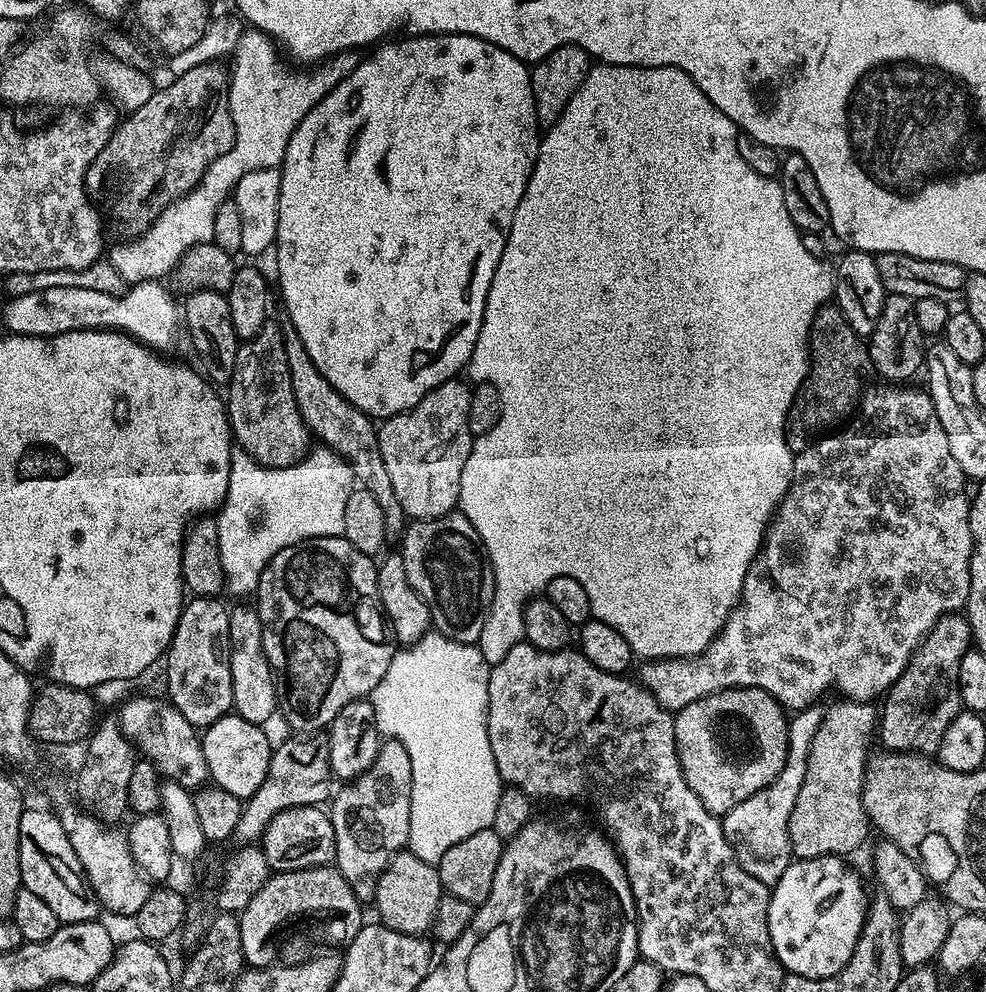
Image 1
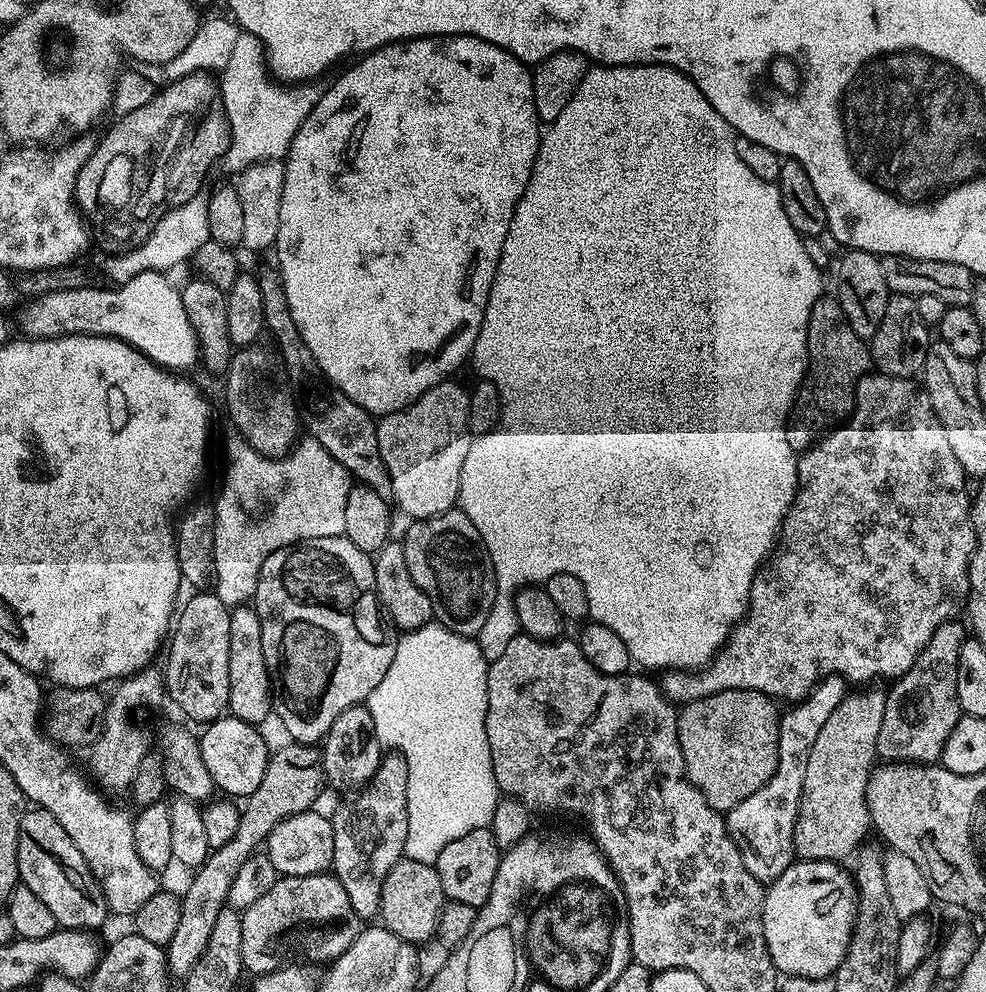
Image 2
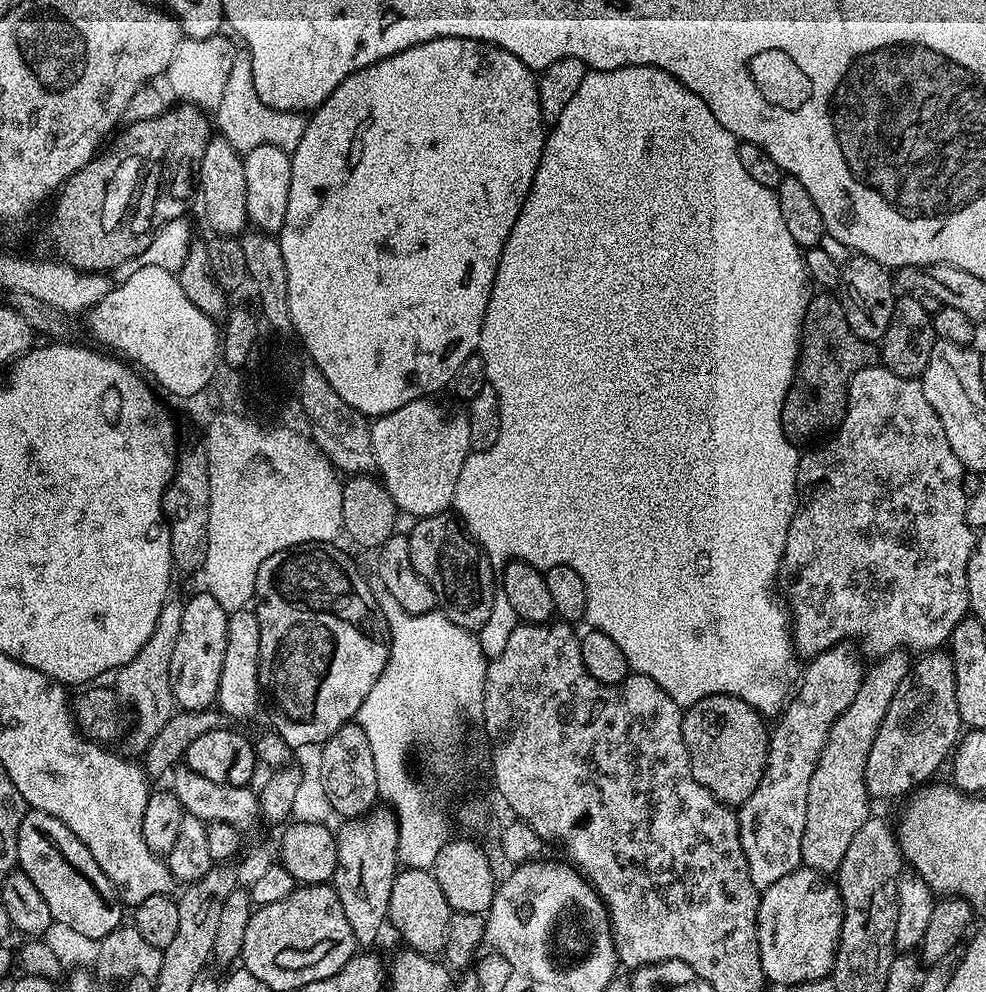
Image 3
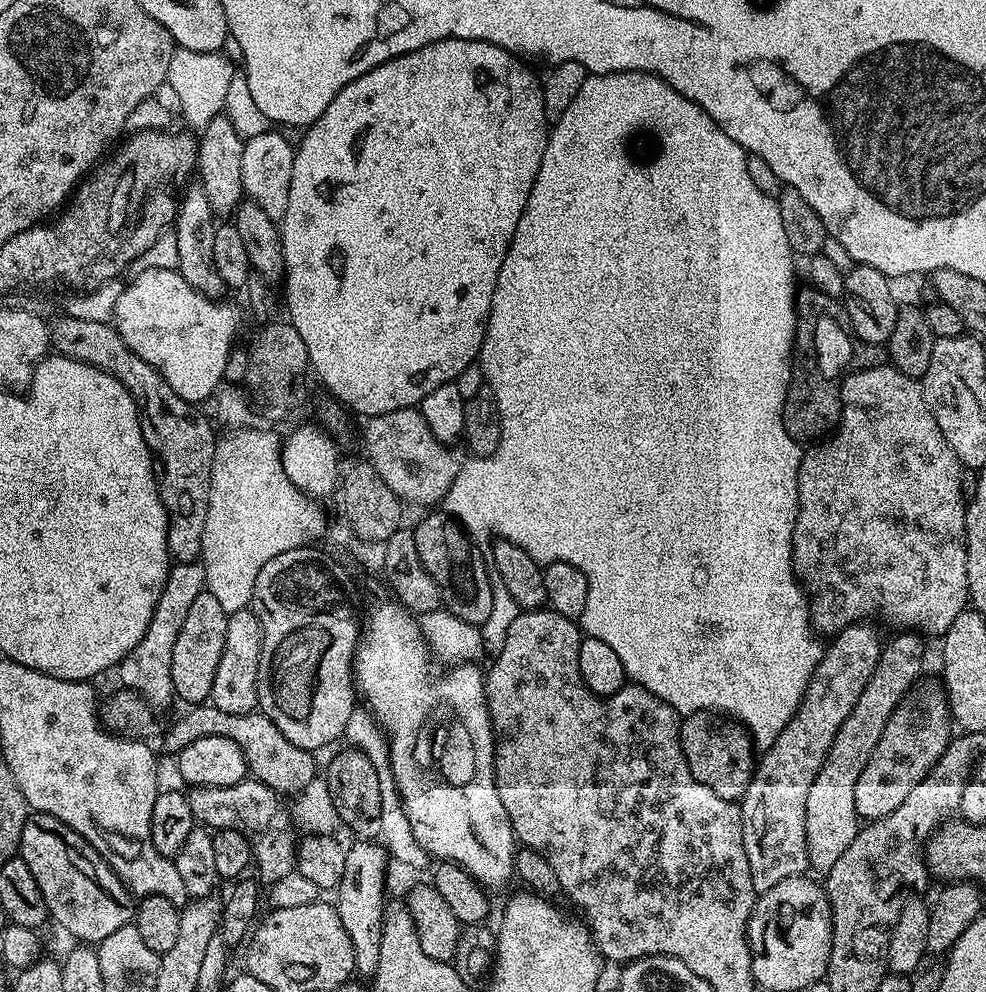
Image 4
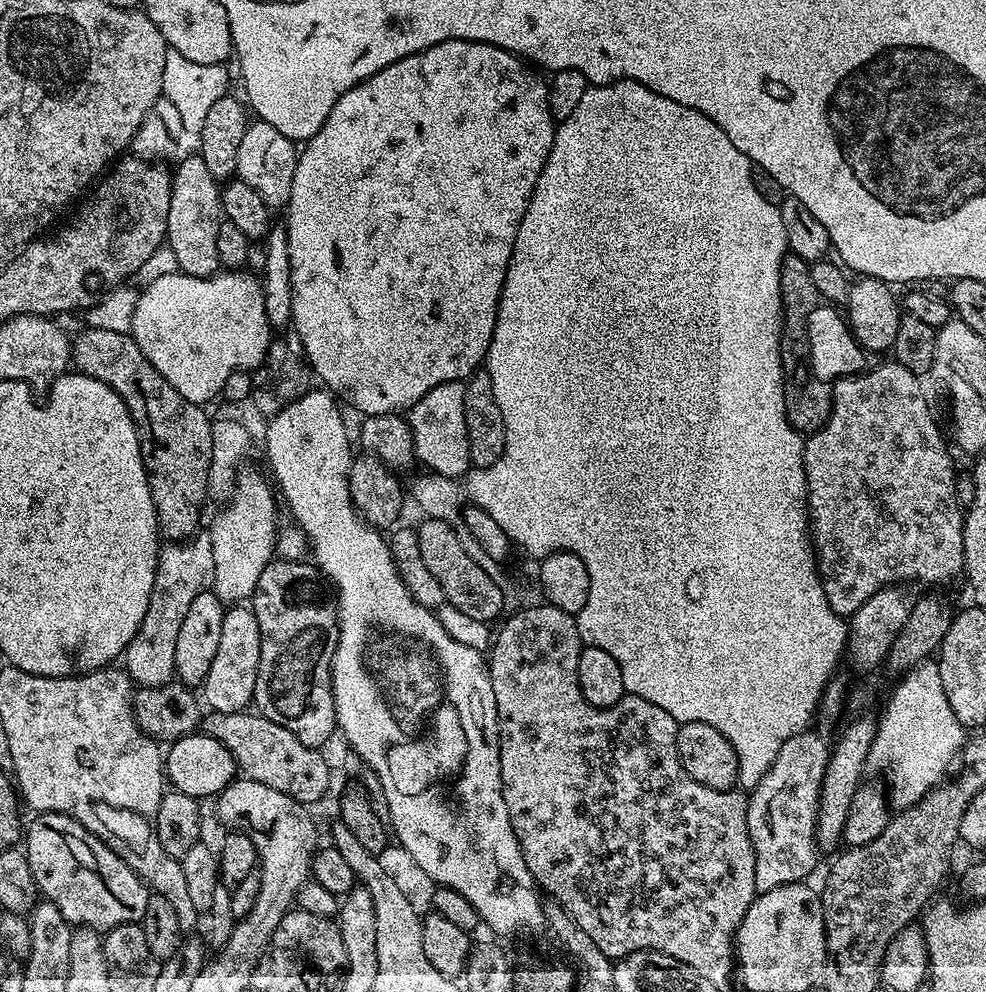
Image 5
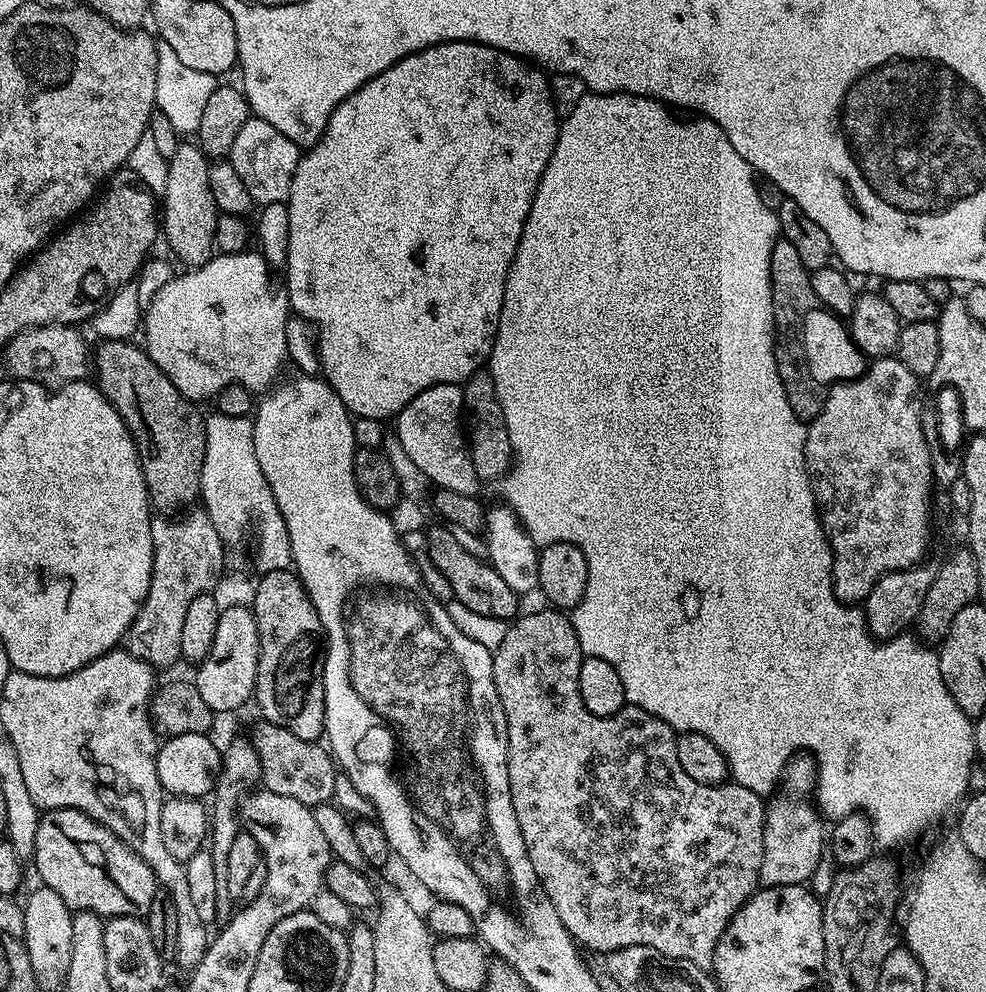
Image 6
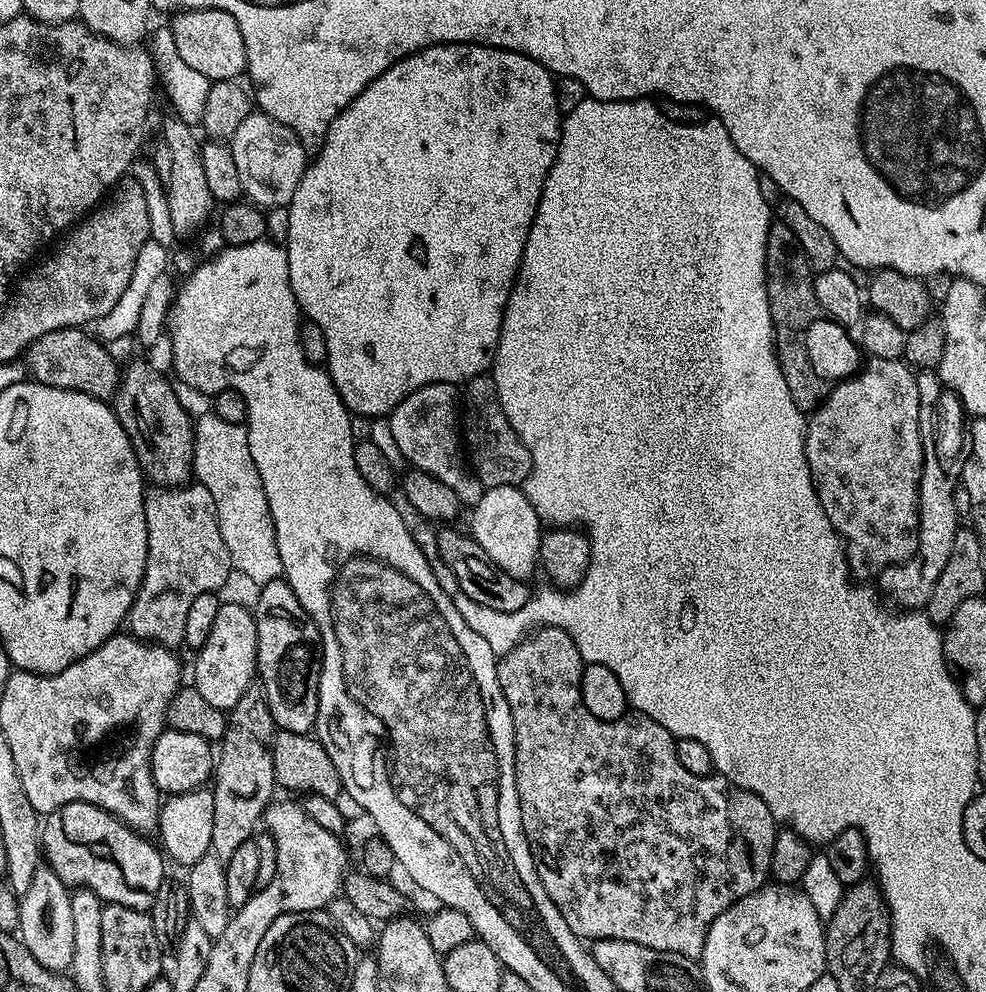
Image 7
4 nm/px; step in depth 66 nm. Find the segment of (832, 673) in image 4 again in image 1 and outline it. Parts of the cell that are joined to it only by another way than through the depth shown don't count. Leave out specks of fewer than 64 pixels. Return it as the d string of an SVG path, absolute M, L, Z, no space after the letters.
M823 707L799 709L788 721L788 753L776 781L758 790L758 794L746 798L746 802L738 802L734 810L725 812L722 817L724 833L732 843L742 870L751 876L759 876L762 883L769 886L779 882L794 860L788 833L790 814L794 810L794 802L798 802L798 790L802 786L802 778L806 778L810 746L814 742L814 734L818 734L818 726L822 726L823 717Z

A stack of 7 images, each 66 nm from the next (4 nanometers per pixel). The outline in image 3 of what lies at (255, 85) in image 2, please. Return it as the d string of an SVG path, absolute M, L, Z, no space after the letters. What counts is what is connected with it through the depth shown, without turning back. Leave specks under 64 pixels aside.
M238 54L234 58L234 67L226 82L226 91L222 93L222 102L214 112L214 124L219 135L225 136L241 154L254 150L254 146L278 146L283 152L291 154L302 142L302 134L308 125L307 119L299 112L279 112L266 104L254 90L252 58L247 54Z

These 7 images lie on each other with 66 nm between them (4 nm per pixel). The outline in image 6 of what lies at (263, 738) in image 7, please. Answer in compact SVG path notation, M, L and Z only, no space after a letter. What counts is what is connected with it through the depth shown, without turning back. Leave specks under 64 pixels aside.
M247 739L232 740L222 752L220 774L216 777L214 795L210 803L210 851L214 858L214 882L218 885L218 910L216 920L227 922L231 920L234 911L234 902L230 898L230 890L226 890L226 858L230 854L230 846L234 838L242 831L239 810L245 796L249 795L261 783L260 759L256 750Z

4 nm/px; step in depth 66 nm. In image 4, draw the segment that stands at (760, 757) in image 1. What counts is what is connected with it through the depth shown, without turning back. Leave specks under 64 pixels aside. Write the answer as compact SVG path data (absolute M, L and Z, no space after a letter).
M691 712L683 717L680 725L680 745L690 766L690 774L694 774L702 786L710 786L718 798L743 800L758 760L755 755L752 757L754 745L751 736L737 721L723 714Z

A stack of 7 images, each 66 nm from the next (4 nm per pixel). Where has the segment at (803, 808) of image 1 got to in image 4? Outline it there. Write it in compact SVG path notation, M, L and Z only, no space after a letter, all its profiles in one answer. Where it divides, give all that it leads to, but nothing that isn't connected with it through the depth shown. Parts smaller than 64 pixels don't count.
M900 630L895 635L889 644L887 641L881 647L878 666L874 666L874 674L870 674L866 690L858 694L858 702L854 702L850 718L842 722L826 754L826 762L822 762L822 770L818 770L818 778L814 778L814 786L810 786L810 795L806 798L808 867L812 870L817 868L820 874L828 873L830 866L842 858L860 831L862 822L854 810L854 786L858 783L858 774L866 770L866 762L870 762L870 754L874 754L874 746L878 746L878 738L882 738L886 722L890 722L896 707L903 704L913 691L912 683L924 668L925 637L915 630Z

